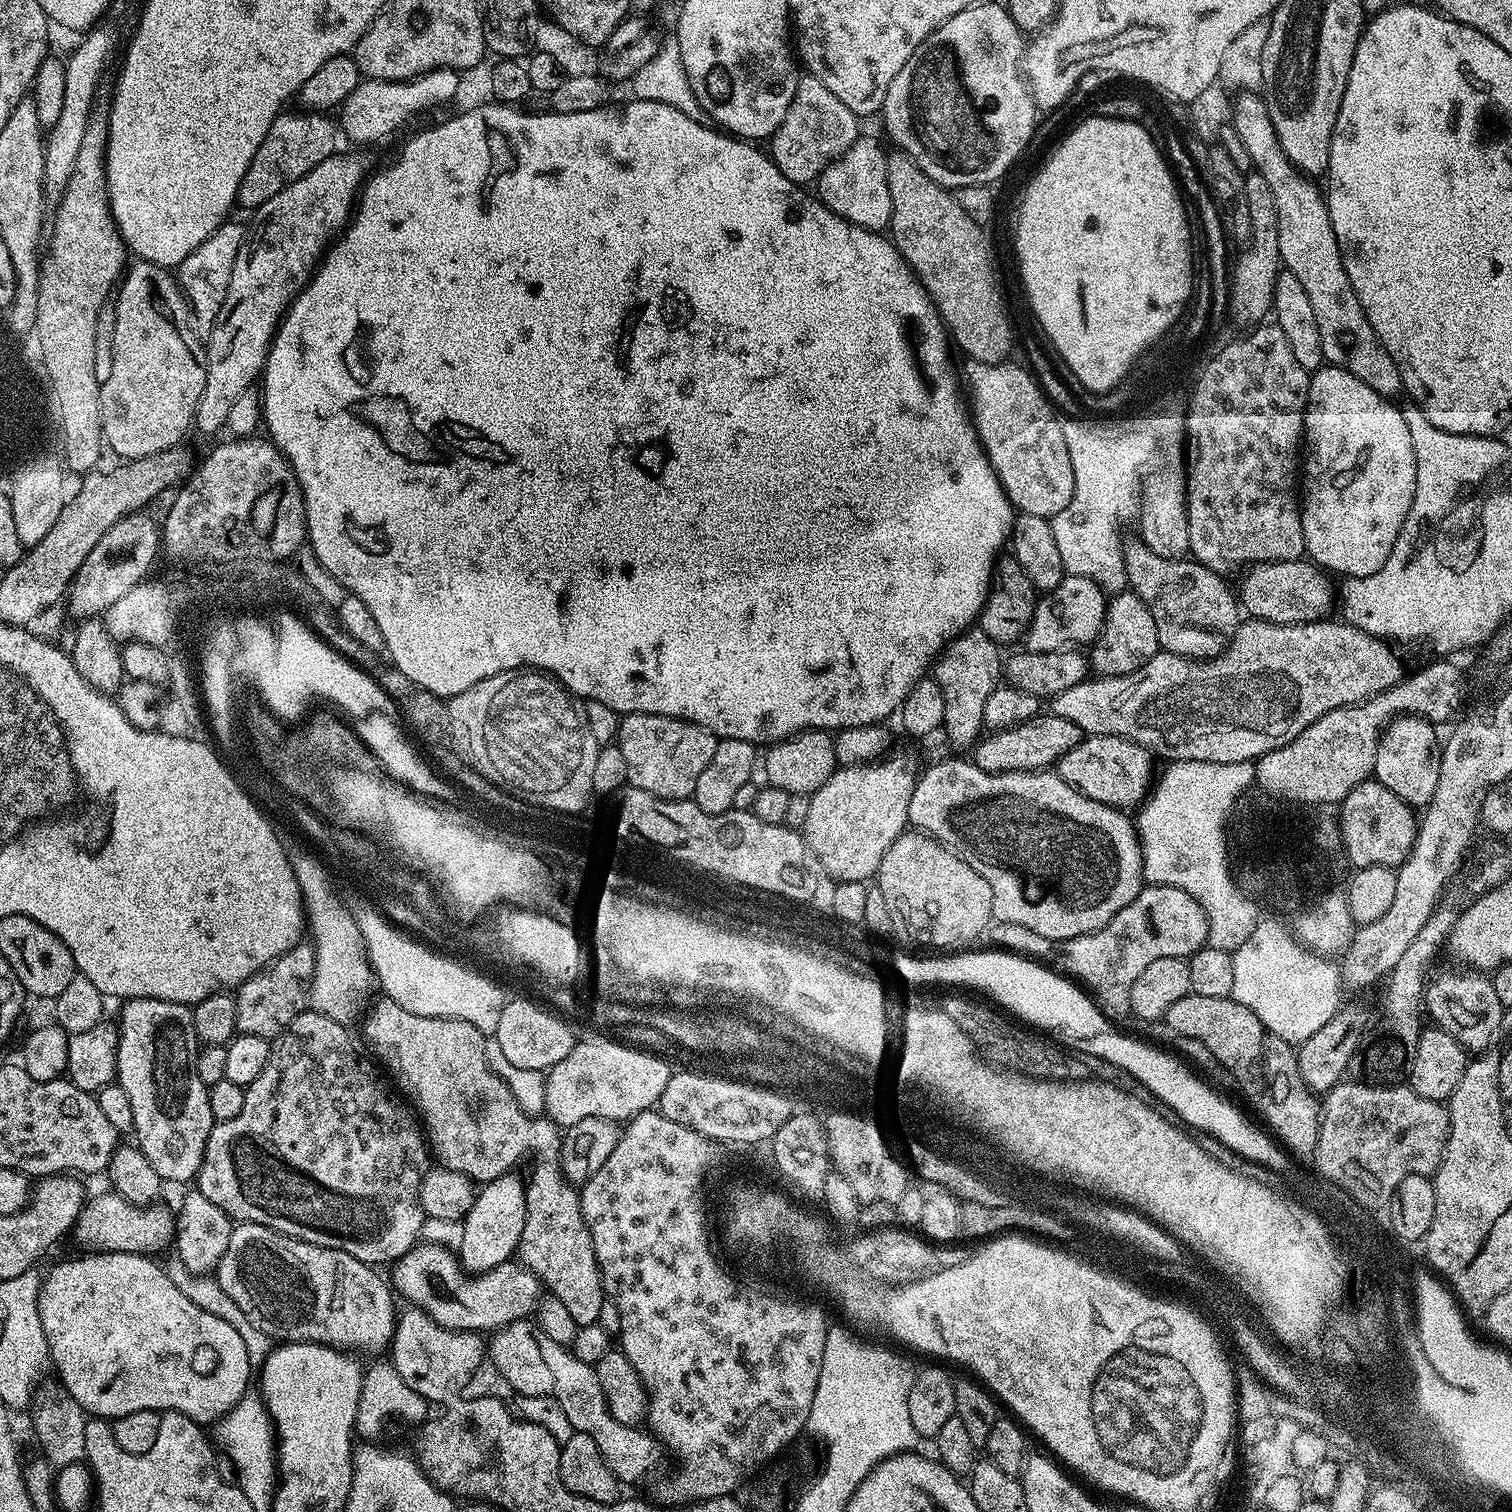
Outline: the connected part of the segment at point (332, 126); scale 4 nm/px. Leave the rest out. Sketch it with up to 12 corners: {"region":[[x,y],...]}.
{"region":[[276,116],[239,203],[255,210],[337,151],[337,121]]}

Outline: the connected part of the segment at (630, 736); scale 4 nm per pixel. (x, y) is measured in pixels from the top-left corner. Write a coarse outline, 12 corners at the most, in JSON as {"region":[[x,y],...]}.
{"region":[[630,712],[614,744],[631,787],[687,800],[717,739],[693,720]]}

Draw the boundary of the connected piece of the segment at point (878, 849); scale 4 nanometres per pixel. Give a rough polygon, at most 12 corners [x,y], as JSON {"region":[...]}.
{"region":[[837,767],[802,835],[833,881],[871,881],[909,827],[918,767]]}

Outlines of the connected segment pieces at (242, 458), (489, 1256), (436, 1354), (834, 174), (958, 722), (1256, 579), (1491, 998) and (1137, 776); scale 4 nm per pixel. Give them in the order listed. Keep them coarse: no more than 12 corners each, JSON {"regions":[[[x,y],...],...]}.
{"regions":[[[228,438],[175,493],[167,555],[288,480],[271,440]],[[487,1181],[462,1221],[469,1274],[516,1256],[525,1181]],[[422,1309],[399,1313],[390,1362],[407,1385],[428,1382],[445,1416],[462,1370],[486,1358],[479,1332],[443,1328]],[[867,134],[815,181],[834,214],[892,223],[888,155]],[[979,626],[934,664],[946,698],[943,735],[971,749],[986,698],[1002,680],[1001,649]],[[1307,558],[1253,564],[1238,603],[1251,619],[1333,615],[1329,573]],[[1452,966],[1427,981],[1423,1011],[1465,1050],[1500,1035],[1491,975]],[[1085,735],[1056,761],[1067,784],[1111,808],[1143,805],[1153,753]]]}

